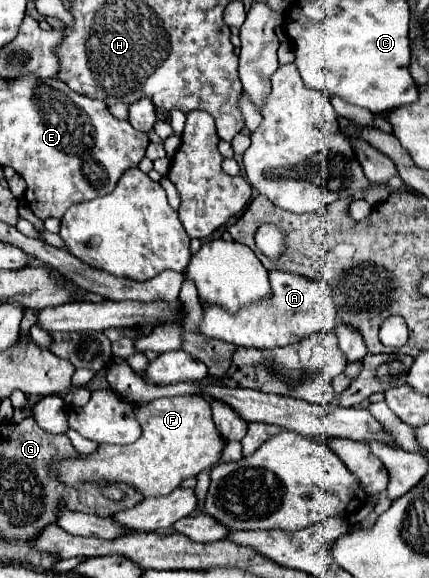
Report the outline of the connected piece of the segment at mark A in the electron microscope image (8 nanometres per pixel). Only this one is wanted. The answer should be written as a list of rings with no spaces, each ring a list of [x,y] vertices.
[[[270,270],[268,278],[272,288],[270,298],[242,306],[238,314],[230,314],[228,310],[222,310],[222,306],[202,304],[202,320],[196,326],[196,332],[244,348],[278,348],[294,344],[318,330],[332,330],[336,326],[338,310],[332,302],[332,290],[324,282],[282,270]]]

